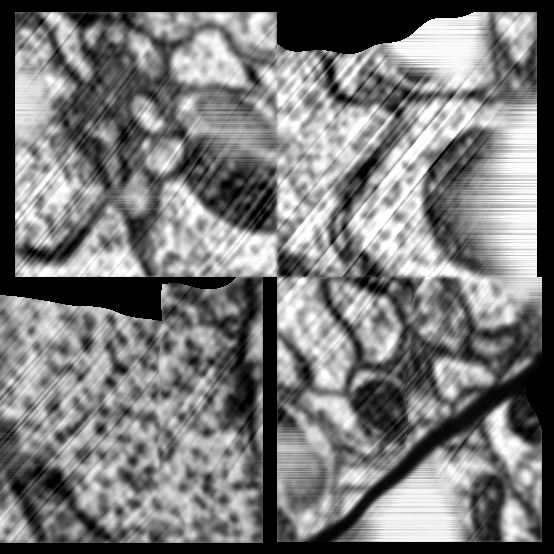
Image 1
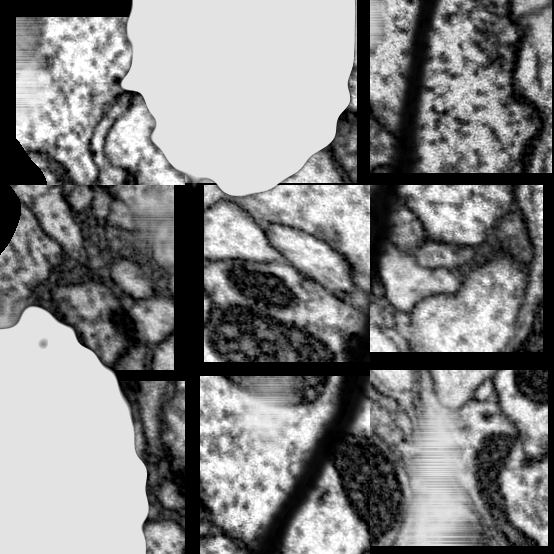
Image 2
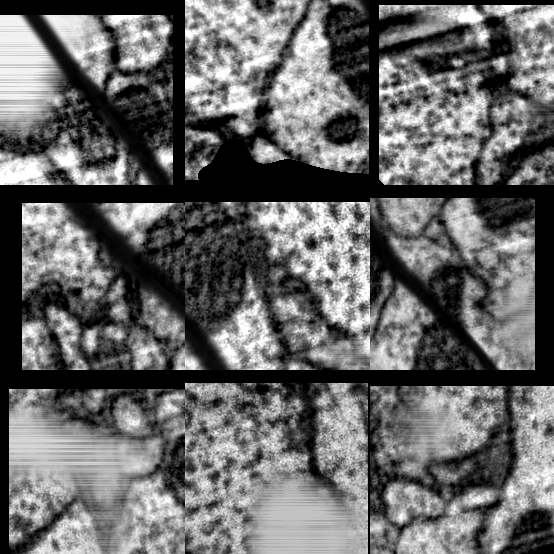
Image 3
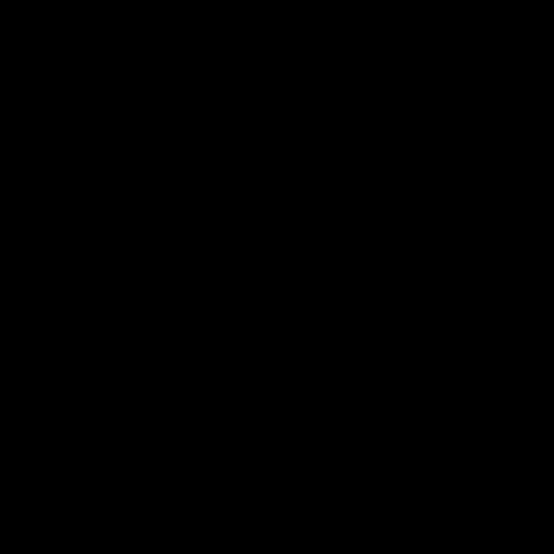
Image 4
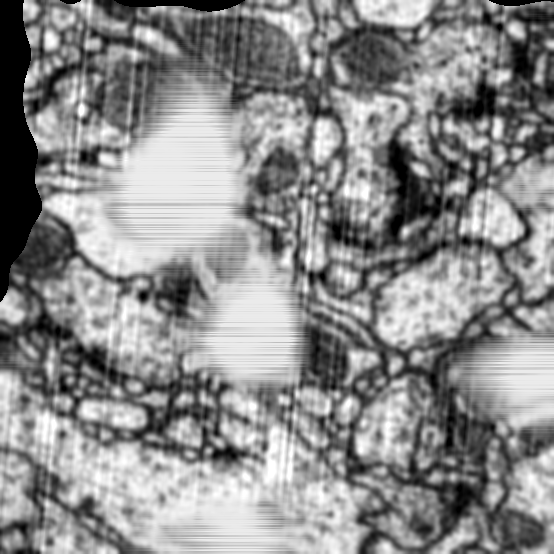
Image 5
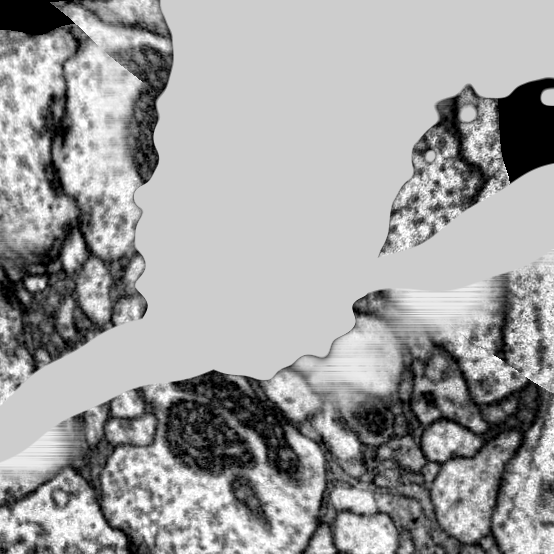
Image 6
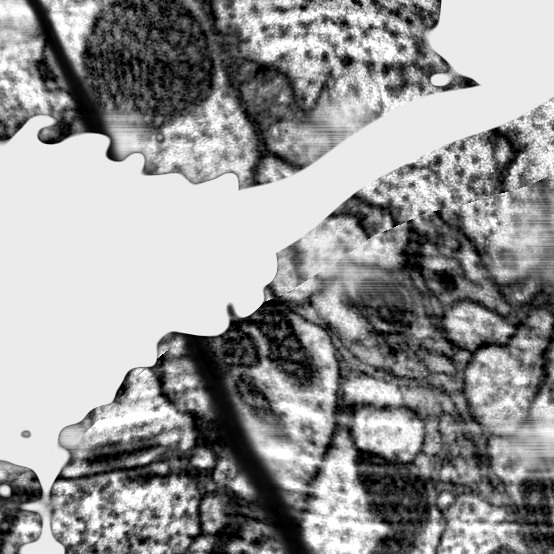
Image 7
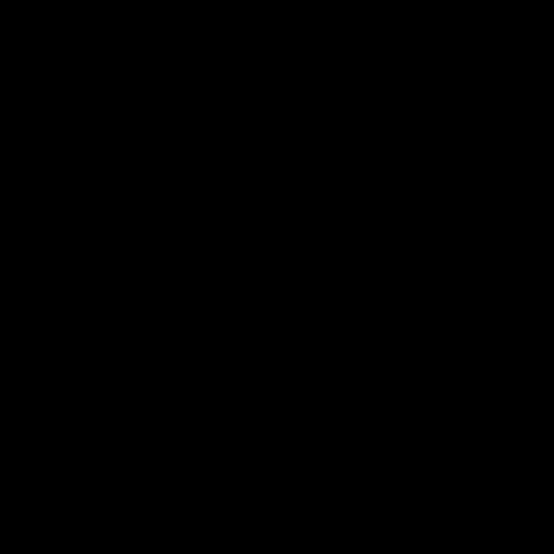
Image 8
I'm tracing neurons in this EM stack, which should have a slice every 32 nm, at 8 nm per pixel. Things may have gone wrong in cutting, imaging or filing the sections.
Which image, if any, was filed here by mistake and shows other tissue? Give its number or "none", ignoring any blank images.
5

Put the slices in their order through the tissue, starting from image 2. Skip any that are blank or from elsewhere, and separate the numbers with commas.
2, 1, 3, 7, 6

